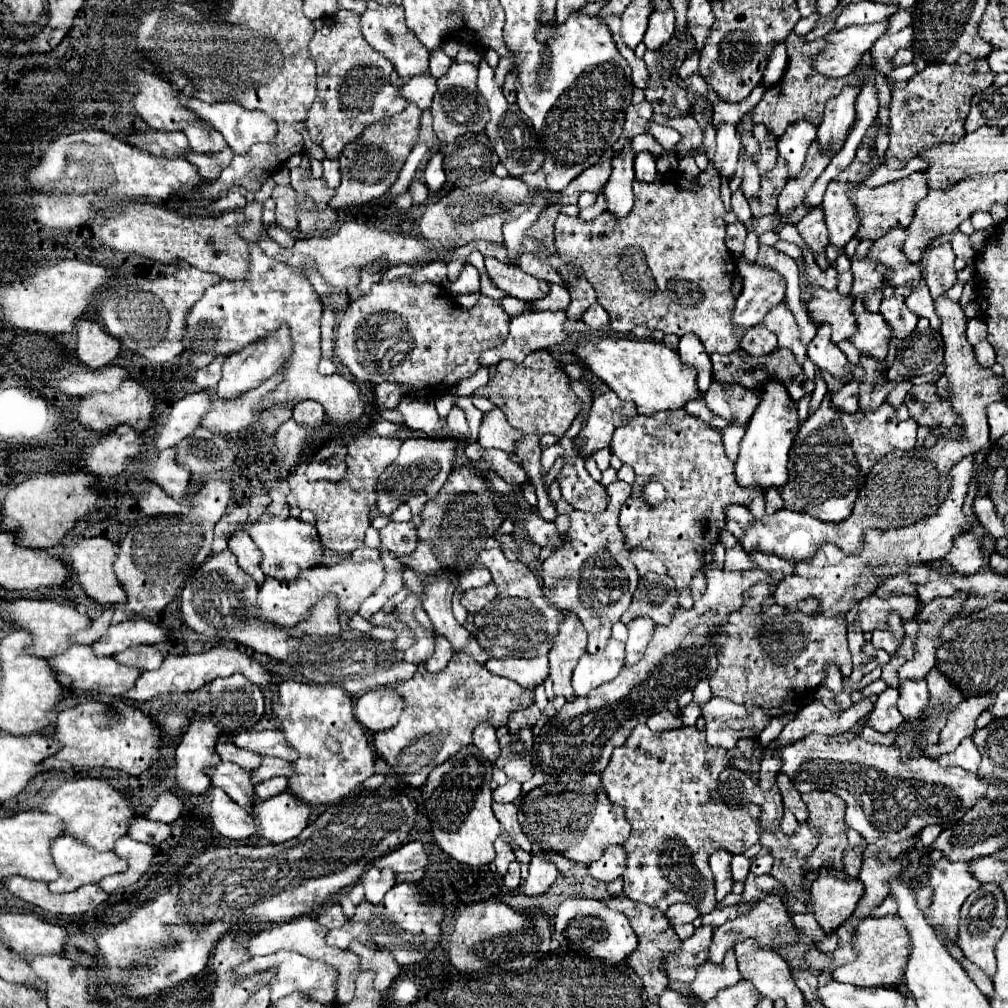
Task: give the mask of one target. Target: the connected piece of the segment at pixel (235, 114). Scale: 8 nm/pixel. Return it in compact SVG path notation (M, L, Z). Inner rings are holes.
M190 99L190 101L186 101L186 105L190 105L190 109L194 109L194 113L198 113L200 117L206 117L206 121L210 121L210 125L224 135L224 139L228 141L228 145L234 153L246 153L256 143L270 143L270 141L274 141L274 137L278 133L278 127L270 115L266 115L264 111L256 111L256 109L248 111L234 101L204 103L198 99Z

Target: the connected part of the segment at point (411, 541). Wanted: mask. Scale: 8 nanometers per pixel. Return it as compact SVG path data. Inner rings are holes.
M412 521L388 523L380 529L380 541L396 555L410 555L416 549L416 527Z

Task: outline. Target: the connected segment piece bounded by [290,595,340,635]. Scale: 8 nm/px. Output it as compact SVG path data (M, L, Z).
M328 595L322 599L314 609L308 621L298 623L290 631L292 635L340 635L340 623L338 623L338 611L336 611L336 597Z

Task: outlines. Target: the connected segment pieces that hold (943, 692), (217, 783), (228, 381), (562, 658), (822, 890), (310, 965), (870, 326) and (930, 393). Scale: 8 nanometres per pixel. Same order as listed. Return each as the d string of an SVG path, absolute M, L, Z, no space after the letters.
M934 667L934 669L928 673L926 681L928 681L928 691L930 691L930 703L928 703L926 711L922 713L920 719L902 721L902 725L900 725L900 735L898 735L896 741L892 743L898 751L900 751L902 747L906 749L906 751L900 755L904 761L908 761L910 755L912 755L912 757L924 755L924 749L926 749L928 745L938 743L938 735L940 735L942 727L946 725L946 717L950 715L950 711L952 711L958 703L964 701L964 695L960 693L960 689L956 689L956 687L950 683L950 679L948 679L944 673L940 673L940 669Z
M220 763L218 767L208 771L212 785L218 789L226 789L226 793L238 801L240 807L250 809L256 803L254 785L250 781L250 771L234 765L234 763Z
M282 325L276 333L270 333L268 337L262 337L260 341L254 341L252 345L244 347L242 351L232 353L226 363L224 363L224 373L222 379L218 383L218 397L222 399L236 399L242 393L246 393L252 387L258 387L260 383L264 383L272 373L276 373L292 355L294 343L290 337L290 329L286 325Z
M566 615L560 633L556 637L556 643L552 651L548 653L550 659L550 679L554 681L554 693L566 697L566 701L574 701L574 689L572 689L572 671L578 659L586 653L586 629L580 623L578 617Z
M830 863L820 869L810 887L814 897L812 913L826 935L834 933L854 913L860 897L864 895L860 879L840 879L828 869L832 869Z
M282 951L276 955L268 955L268 957L252 957L248 963L238 967L238 975L240 977L248 977L256 971L268 971L270 967L276 967L276 975L272 979L272 1003L278 1001L280 997L288 995L288 993L302 993L306 997L312 997L314 1001L322 1001L322 1003L332 1003L336 999L336 981L338 981L338 971L330 965L326 965L324 961L316 961L310 957L304 957L300 953L290 953L290 951Z
M858 295L858 301L854 301L854 313L858 317L858 333L850 341L862 353L868 353L878 361L886 359L892 329L880 313L870 313L868 309L864 309L862 301L864 301L864 295Z
M928 383L916 385L910 391L910 397L906 397L906 405L910 415L920 425L926 425L932 429L944 429L944 427L954 429L962 425L962 419L958 417L958 413L954 413L950 401L938 397L936 385L928 385Z

